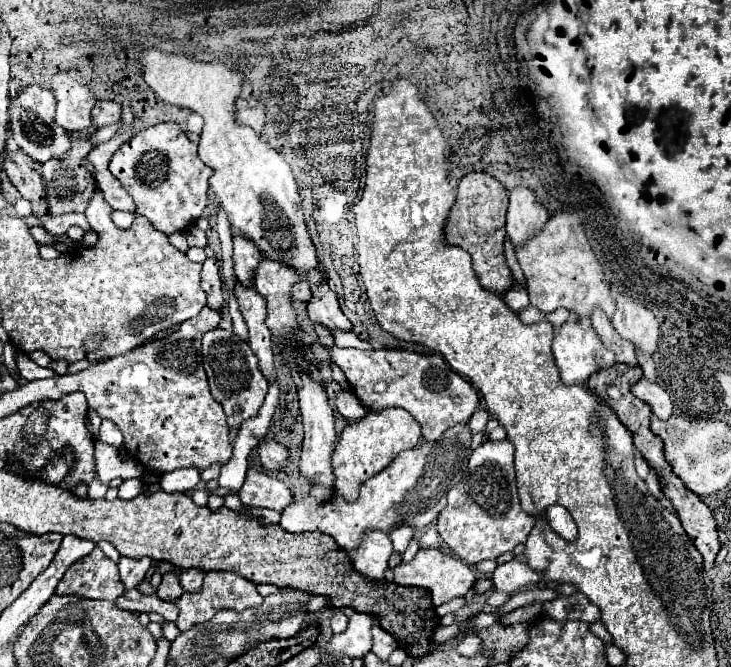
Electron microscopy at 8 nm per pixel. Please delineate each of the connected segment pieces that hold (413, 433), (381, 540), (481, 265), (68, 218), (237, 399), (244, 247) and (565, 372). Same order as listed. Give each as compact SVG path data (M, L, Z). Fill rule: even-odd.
M382 408L368 412L358 422L348 422L344 432L340 434L334 454L334 488L346 498L354 500L358 496L358 488L366 478L382 472L402 450L414 448L420 442L420 424L404 410L404 408Z
M366 530L362 544L352 556L354 568L370 580L382 580L388 568L388 558L392 554L392 542L386 532Z
M468 172L458 184L458 198L448 212L444 226L446 242L464 248L472 256L472 266L480 284L496 294L502 294L512 286L512 272L504 258L506 206L508 194L494 176L486 172Z
M84 214L48 216L48 218L44 218L44 222L42 222L42 228L44 228L48 234L52 234L52 236L60 236L60 234L64 234L64 232L66 232L66 230L68 230L72 224L78 224L78 226L82 226L85 232L92 230Z
M214 328L202 338L202 360L204 360L204 370L208 374L208 380L210 380L210 390L214 398L222 404L228 424L240 426L248 418L256 416L268 392L268 380L264 378L258 366L258 358L250 350L250 346L242 342L232 330Z
M234 234L234 272L244 286L252 286L250 280L254 280L254 270L260 260L260 248L242 234Z
M578 320L566 322L556 330L556 336L552 342L552 352L556 358L556 366L560 368L560 374L562 374L562 382L566 382L568 386L586 382L600 368L612 366L616 362L614 352L602 344L602 340L594 332L594 328L588 322L578 322Z

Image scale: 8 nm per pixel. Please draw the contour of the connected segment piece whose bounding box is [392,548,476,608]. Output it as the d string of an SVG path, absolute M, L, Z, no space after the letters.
M420 548L416 558L412 558L406 564L400 562L392 572L394 572L394 582L396 584L428 588L430 594L432 594L432 606L434 608L438 608L444 602L450 602L452 598L464 596L476 582L476 576L474 576L472 568L466 562L442 552L440 548Z

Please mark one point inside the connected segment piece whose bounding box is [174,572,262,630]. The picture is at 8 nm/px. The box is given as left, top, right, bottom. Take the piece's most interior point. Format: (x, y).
(221, 591)

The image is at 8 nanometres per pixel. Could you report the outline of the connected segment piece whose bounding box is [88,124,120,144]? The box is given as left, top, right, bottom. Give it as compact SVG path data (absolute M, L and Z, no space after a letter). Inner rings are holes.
M112 124L112 126L106 126L106 128L102 128L102 130L98 130L98 132L94 132L88 140L90 142L96 142L96 144L100 144L100 142L106 142L106 140L110 140L116 132L118 132L118 128L120 126L116 126L116 124Z

